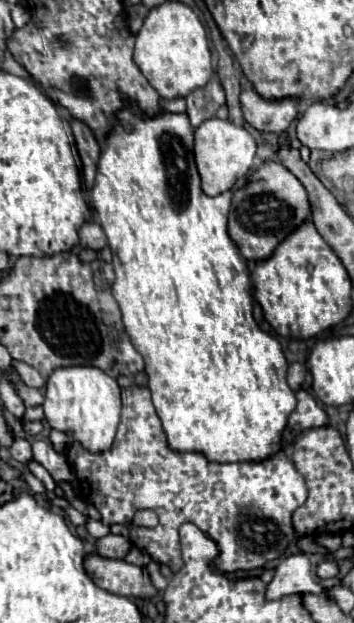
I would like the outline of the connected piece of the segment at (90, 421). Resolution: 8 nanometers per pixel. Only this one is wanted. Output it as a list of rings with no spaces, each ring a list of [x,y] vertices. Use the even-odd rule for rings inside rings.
[[[62,367],[46,383],[44,415],[52,429],[70,435],[90,453],[102,453],[112,447],[120,421],[120,387],[116,379],[96,367]]]

